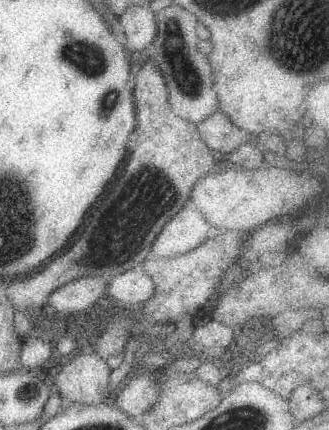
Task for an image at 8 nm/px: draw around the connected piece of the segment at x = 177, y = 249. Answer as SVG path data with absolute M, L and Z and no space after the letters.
M193 204L177 212L171 222L167 222L165 228L155 236L151 246L151 253L155 257L167 258L189 252L207 238L211 228L201 220L201 212L191 206Z

